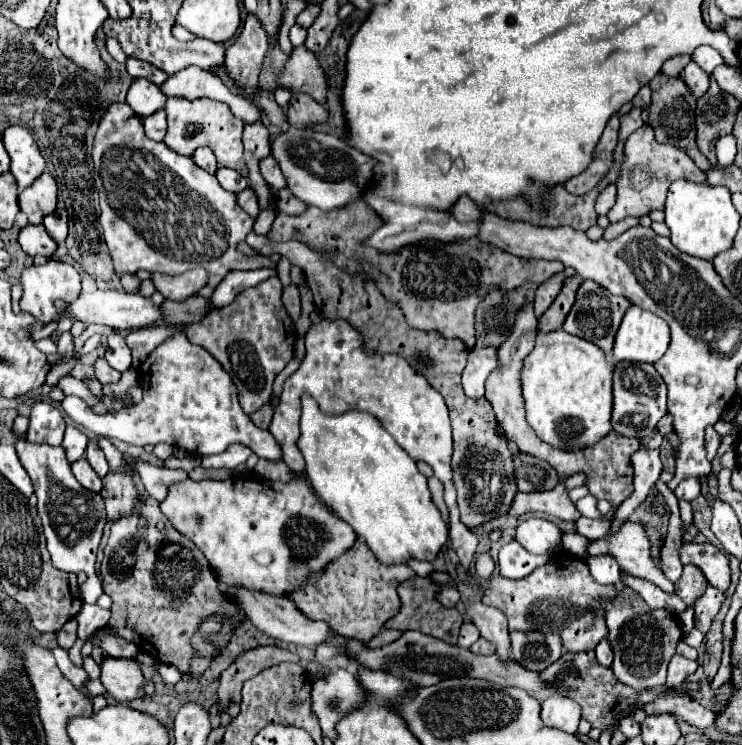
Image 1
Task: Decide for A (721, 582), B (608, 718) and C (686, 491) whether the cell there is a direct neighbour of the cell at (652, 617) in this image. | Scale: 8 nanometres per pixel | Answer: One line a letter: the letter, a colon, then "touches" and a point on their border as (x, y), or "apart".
A: apart
B: touches (622, 682)
C: apart

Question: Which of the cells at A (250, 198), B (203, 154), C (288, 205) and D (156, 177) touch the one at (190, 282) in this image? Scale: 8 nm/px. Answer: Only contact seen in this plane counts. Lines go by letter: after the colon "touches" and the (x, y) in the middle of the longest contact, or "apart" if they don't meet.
A: apart
B: apart
C: apart
D: touches (184, 272)

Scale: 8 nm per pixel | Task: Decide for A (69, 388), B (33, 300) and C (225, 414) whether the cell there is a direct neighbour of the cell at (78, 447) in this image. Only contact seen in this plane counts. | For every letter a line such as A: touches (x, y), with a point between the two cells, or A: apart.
A: apart
B: apart
C: touches (80, 427)

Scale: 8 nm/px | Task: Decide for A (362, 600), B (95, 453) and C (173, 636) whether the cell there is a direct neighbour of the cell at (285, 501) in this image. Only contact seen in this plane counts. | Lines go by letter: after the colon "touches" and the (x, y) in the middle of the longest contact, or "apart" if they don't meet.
A: touches (321, 569)
B: apart
C: touches (184, 535)

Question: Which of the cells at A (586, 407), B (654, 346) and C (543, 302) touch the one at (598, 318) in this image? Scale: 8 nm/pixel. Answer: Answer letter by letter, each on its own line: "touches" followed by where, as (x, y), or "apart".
A: touches (585, 340)
B: touches (618, 328)
C: apart

